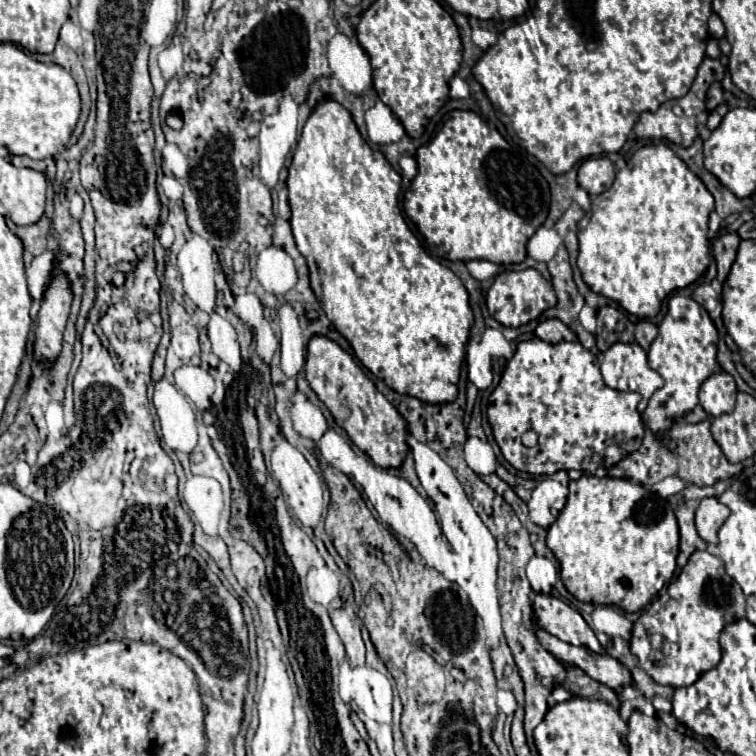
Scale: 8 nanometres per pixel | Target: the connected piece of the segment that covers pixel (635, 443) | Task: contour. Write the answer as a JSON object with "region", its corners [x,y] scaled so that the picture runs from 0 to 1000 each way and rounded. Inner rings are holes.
{"region":[[[701,448],[690,451],[680,467],[680,472],[672,478],[664,504],[651,517],[646,528],[646,557],[653,570],[653,581],[667,602],[667,607],[683,620],[701,628],[733,628],[743,620],[765,620],[786,626],[791,618],[812,618],[825,604],[839,599],[852,581],[852,557],[844,546],[844,530],[847,522],[836,517],[815,517],[799,509],[791,475],[778,462],[772,462],[767,454],[751,454],[741,451],[735,456],[728,456],[717,448]],[[693,570],[709,570],[712,573],[712,589],[709,591],[693,591],[688,578]]]}

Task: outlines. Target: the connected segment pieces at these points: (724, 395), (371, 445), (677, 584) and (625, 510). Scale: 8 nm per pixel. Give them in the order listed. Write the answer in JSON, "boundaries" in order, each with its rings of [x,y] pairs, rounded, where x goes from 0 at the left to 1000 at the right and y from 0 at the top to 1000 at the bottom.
{"boundaries":[[[[952,491],[942,493],[926,512],[926,536],[937,552],[952,552],[968,546],[974,533],[974,507],[968,496]]],[[[413,446],[407,454],[407,470],[405,470],[405,499],[410,512],[418,517],[423,530],[437,541],[444,560],[458,567],[463,581],[484,599],[489,607],[513,620],[513,618],[529,618],[537,599],[537,557],[529,552],[524,538],[500,520],[497,509],[487,501],[487,496],[479,491],[479,485],[468,478],[468,472],[455,464],[444,451],[434,446]]],[[[937,729],[918,731],[899,763],[862,795],[839,824],[833,858],[868,903],[884,909],[907,909],[921,903],[929,890],[952,877],[955,858],[950,843],[960,827],[960,811],[950,798],[939,798],[934,792],[934,779],[950,776],[958,761],[960,753],[952,737]]],[[[770,628],[765,636],[754,636],[749,671],[725,697],[722,721],[741,742],[743,771],[765,795],[783,800],[815,800],[825,808],[847,808],[889,766],[894,755],[899,700],[886,665],[852,642],[833,634],[791,634],[783,628]]]]}

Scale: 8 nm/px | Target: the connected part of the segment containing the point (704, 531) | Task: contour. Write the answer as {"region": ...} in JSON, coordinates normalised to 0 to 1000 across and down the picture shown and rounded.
{"region":[[[934,657],[921,673],[921,700],[934,718],[950,721],[950,700],[958,694],[966,673],[952,668],[947,657]]]}

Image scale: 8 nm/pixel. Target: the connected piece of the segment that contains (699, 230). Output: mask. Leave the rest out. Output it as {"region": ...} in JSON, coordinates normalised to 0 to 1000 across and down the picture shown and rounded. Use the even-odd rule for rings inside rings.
{"region":[[[860,189],[849,197],[844,197],[836,210],[828,216],[825,224],[820,224],[815,229],[815,237],[810,242],[807,250],[802,250],[799,255],[794,255],[786,266],[783,266],[783,276],[767,290],[765,298],[765,319],[767,319],[767,337],[765,337],[765,353],[770,358],[772,372],[780,377],[783,385],[802,390],[804,396],[812,396],[820,401],[820,406],[825,406],[833,417],[844,417],[844,419],[865,419],[873,411],[873,401],[876,396],[889,388],[892,382],[902,382],[913,374],[918,374],[937,353],[939,348],[939,316],[937,316],[937,284],[944,279],[944,261],[942,255],[934,250],[934,245],[926,239],[926,234],[921,234],[921,229],[915,229],[910,224],[910,218],[905,218],[905,213],[881,192],[881,189]]]}

